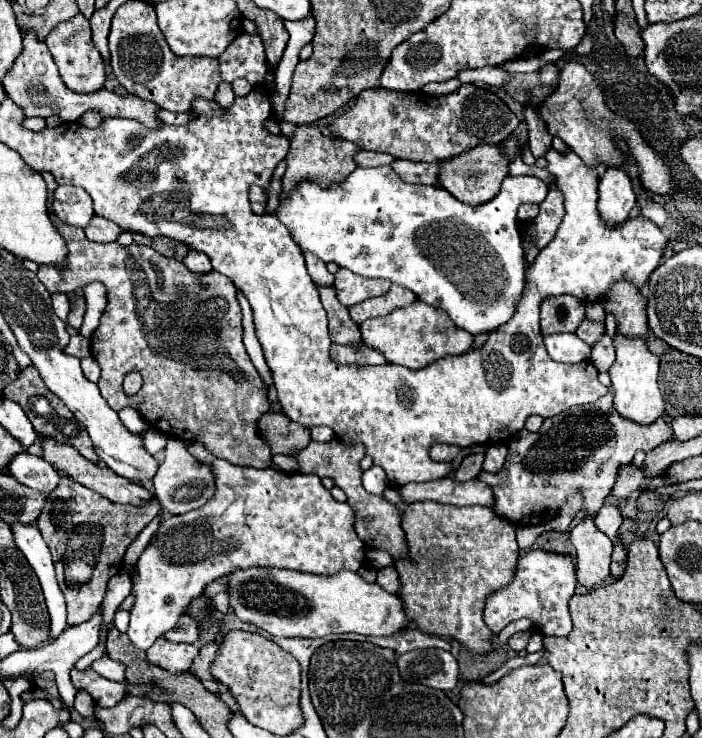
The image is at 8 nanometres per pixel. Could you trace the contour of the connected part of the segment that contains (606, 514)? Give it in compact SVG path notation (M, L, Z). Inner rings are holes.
M606 503L606 505L600 509L600 515L596 517L596 523L598 523L598 529L600 529L600 531L608 533L610 539L614 539L614 533L618 531L618 527L620 527L620 523L622 523L622 515L620 515L620 511L618 511L614 505L608 505L608 503Z

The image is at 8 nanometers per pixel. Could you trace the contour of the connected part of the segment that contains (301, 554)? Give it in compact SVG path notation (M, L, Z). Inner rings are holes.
M186 443L186 449L200 463L212 467L216 493L206 505L196 511L164 519L154 541L138 557L136 577L132 579L134 605L130 609L128 627L128 637L134 647L146 651L160 635L176 627L178 619L190 609L192 601L202 595L204 587L210 581L224 577L234 569L282 567L316 575L334 575L344 569L358 571L362 565L366 565L364 543L354 531L354 511L348 503L336 501L316 475L286 475L274 469L260 471L254 467L238 467L224 459L218 459L202 443Z

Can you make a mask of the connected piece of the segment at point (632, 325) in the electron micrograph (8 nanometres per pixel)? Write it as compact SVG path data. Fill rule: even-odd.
M628 281L616 283L608 293L608 303L604 303L604 309L616 315L618 331L628 337L648 337L644 307L646 299Z

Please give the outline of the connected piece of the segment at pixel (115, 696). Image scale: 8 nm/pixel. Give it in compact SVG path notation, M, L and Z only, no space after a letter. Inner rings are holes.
M88 669L86 673L74 671L74 685L78 685L80 689L86 689L92 695L92 699L102 707L114 707L126 695L124 685L104 679L94 669Z

